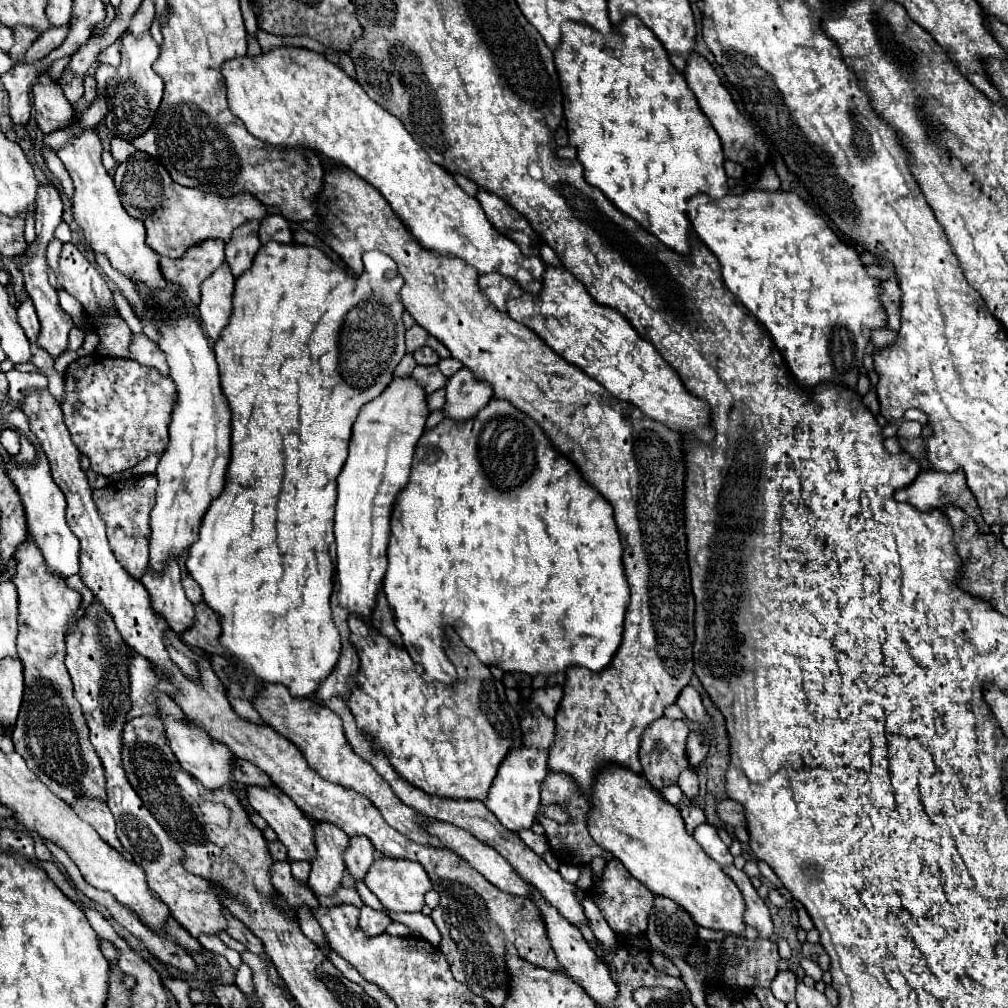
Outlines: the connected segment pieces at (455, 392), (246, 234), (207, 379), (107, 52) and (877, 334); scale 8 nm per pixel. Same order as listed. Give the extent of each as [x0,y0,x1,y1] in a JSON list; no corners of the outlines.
[[444,367,492,421],[226,221,260,277],[148,295,230,573],[100,41,120,67],[870,325,896,347]]

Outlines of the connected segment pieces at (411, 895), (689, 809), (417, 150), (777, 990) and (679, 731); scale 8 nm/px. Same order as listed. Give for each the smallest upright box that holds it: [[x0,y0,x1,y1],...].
[[366,859,432,913],[680,805,706,833],[222,47,544,295],[770,971,796,1003],[640,717,698,789]]

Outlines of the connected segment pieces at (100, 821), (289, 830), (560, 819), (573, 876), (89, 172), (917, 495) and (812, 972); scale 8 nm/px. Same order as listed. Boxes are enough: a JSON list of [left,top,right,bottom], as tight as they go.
[[72,797,126,859],[246,785,314,863],[540,805,568,823],[558,863,580,884],[56,133,178,293],[894,469,990,531],[800,959,822,981]]

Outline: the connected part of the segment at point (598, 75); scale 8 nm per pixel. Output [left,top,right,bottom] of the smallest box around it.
[554,15,733,253]

